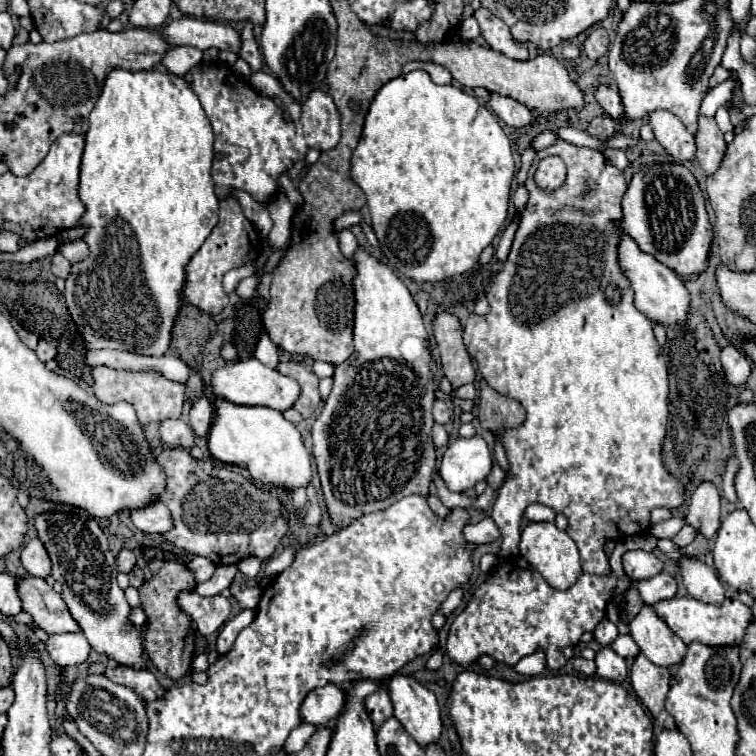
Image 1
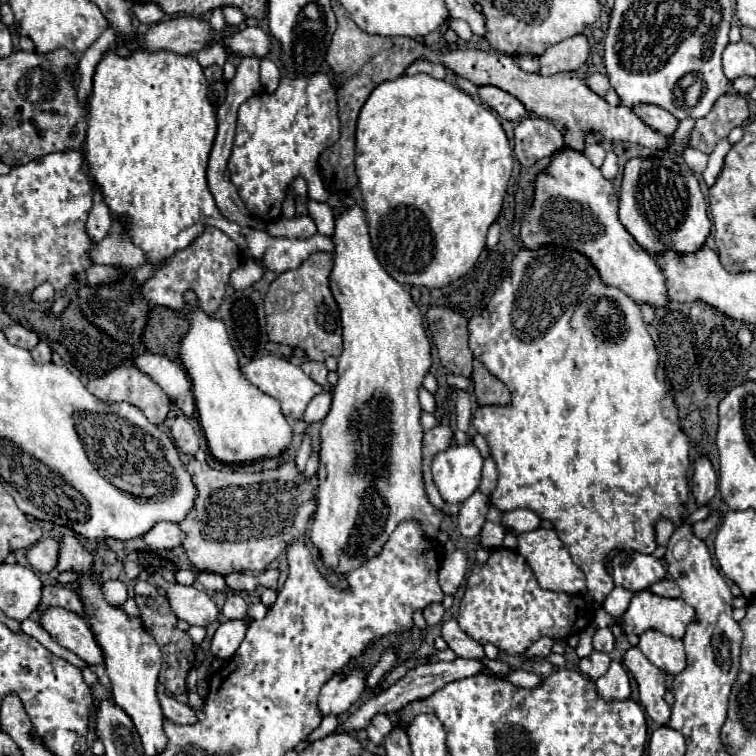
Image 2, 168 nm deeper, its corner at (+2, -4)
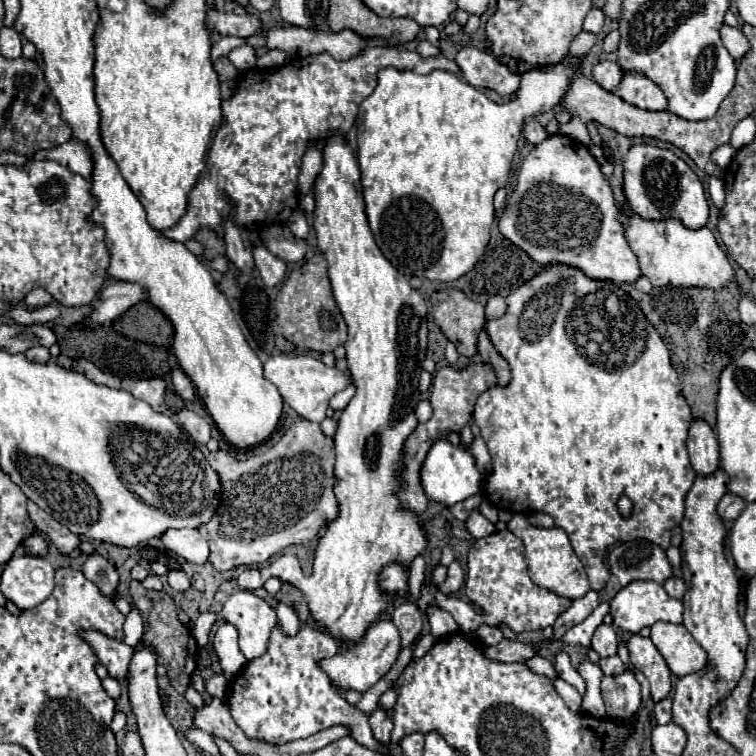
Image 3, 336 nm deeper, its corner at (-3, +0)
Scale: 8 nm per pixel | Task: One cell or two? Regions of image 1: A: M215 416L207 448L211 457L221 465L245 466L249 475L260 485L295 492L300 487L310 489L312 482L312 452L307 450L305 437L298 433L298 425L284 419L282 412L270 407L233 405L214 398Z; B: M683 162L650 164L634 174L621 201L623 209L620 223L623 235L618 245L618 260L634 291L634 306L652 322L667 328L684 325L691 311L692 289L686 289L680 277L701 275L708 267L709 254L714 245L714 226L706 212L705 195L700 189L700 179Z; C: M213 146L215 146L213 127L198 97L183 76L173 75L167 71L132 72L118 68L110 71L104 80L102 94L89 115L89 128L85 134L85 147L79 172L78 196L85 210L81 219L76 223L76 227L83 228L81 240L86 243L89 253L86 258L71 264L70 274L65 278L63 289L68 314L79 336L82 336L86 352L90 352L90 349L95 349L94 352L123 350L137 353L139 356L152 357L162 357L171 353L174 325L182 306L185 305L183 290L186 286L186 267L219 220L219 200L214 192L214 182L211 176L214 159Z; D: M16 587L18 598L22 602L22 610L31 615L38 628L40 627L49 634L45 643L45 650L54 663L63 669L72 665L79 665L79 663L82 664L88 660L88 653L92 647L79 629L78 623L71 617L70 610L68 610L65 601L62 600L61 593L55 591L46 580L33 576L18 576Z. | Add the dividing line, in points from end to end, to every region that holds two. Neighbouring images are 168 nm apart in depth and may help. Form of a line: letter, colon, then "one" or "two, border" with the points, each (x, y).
A: one
B: two, border (623, 234), (627, 234), (639, 248), (651, 254), (679, 277)
C: one
D: two, border (80, 630), (64, 632), (49, 635)

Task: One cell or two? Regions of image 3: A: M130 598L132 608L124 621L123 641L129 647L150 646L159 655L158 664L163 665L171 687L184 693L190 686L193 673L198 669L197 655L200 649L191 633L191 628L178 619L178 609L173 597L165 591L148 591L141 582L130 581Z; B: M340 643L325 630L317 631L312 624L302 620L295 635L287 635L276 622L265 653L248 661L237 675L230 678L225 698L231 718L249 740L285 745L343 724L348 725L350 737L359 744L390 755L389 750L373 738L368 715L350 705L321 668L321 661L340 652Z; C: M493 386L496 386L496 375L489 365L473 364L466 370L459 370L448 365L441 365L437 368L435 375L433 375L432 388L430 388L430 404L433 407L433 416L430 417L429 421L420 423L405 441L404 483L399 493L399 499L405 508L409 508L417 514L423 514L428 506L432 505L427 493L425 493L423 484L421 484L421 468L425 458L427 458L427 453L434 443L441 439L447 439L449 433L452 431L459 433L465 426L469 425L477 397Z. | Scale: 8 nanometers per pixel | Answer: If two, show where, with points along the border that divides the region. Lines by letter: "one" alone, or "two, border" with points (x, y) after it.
A: two, border (132, 606), (136, 608), (142, 618), (143, 633), (138, 644), (139, 646)
B: one
C: one

